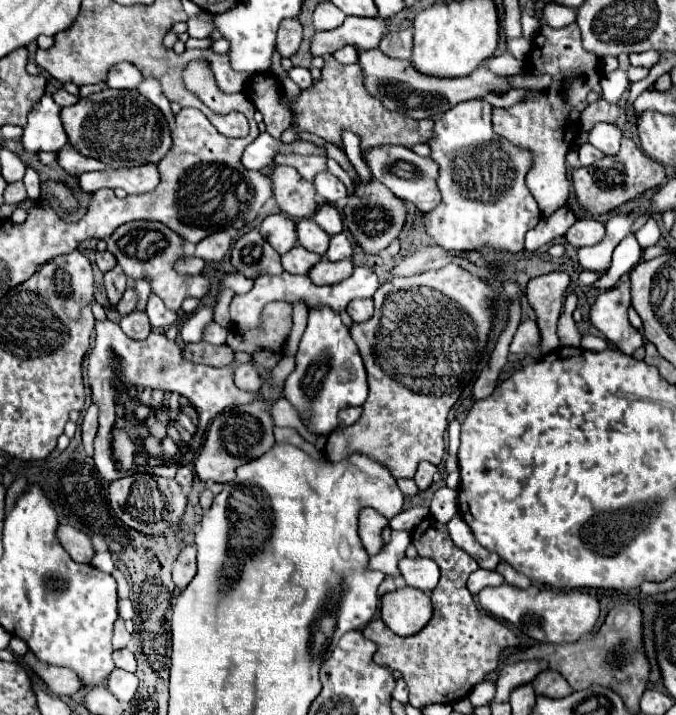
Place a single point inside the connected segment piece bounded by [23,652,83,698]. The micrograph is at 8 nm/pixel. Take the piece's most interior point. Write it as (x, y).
(61, 681)

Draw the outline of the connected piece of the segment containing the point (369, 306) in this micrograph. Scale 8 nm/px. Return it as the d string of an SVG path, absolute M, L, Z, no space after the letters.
M357 300L357 302L349 302L347 306L347 314L353 318L353 322L367 322L373 316L373 300Z

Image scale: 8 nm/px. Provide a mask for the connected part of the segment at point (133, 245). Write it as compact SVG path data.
M137 220L137 222L127 222L119 226L109 238L107 238L107 250L115 254L117 264L123 268L123 272L133 278L149 278L151 280L151 290L165 302L169 310L179 310L179 304L185 298L201 298L209 290L209 280L203 276L191 276L191 278L181 278L173 270L173 262L183 256L181 250L183 240L165 224L161 222L149 222L149 220Z

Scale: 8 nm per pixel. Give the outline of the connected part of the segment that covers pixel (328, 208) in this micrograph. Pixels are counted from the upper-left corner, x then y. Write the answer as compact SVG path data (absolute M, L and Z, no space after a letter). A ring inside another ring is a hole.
M323 204L323 206L313 214L313 220L315 220L315 222L317 222L329 236L343 232L341 214L339 214L337 208L331 206L331 204Z

